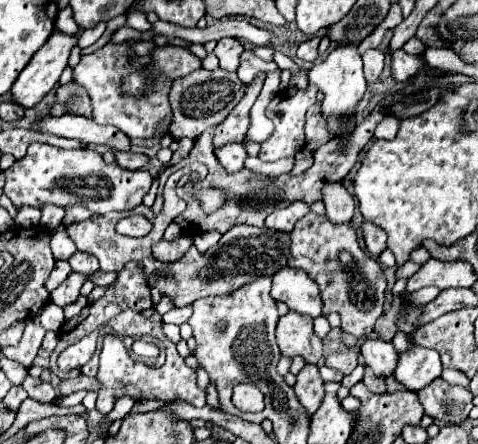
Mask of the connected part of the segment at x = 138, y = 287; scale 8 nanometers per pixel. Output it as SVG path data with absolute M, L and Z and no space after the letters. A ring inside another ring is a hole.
M128 264L124 270L118 272L118 282L112 284L112 286L108 286L106 294L104 294L100 300L88 304L78 316L74 316L74 318L70 318L70 320L66 320L66 322L62 324L60 332L64 332L64 334L60 336L60 342L58 342L56 350L50 354L50 370L52 370L54 374L58 374L60 378L70 378L68 372L62 372L62 370L56 366L56 358L58 358L58 354L60 354L64 348L68 348L70 344L78 342L78 338L82 338L84 334L90 334L96 326L106 324L110 318L114 318L114 316L120 314L122 310L128 310L128 308L130 308L130 310L134 310L134 312L142 312L142 310L148 310L150 306L152 306L150 288L148 288L148 284L146 284L146 280L144 280L140 268L138 268L136 264Z

